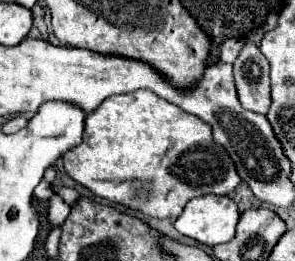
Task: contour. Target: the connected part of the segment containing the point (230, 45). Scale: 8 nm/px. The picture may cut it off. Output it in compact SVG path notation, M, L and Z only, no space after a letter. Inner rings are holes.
M225 40L221 44L221 60L223 62L235 62L235 58L239 56L239 50L243 48L243 42L241 40Z

